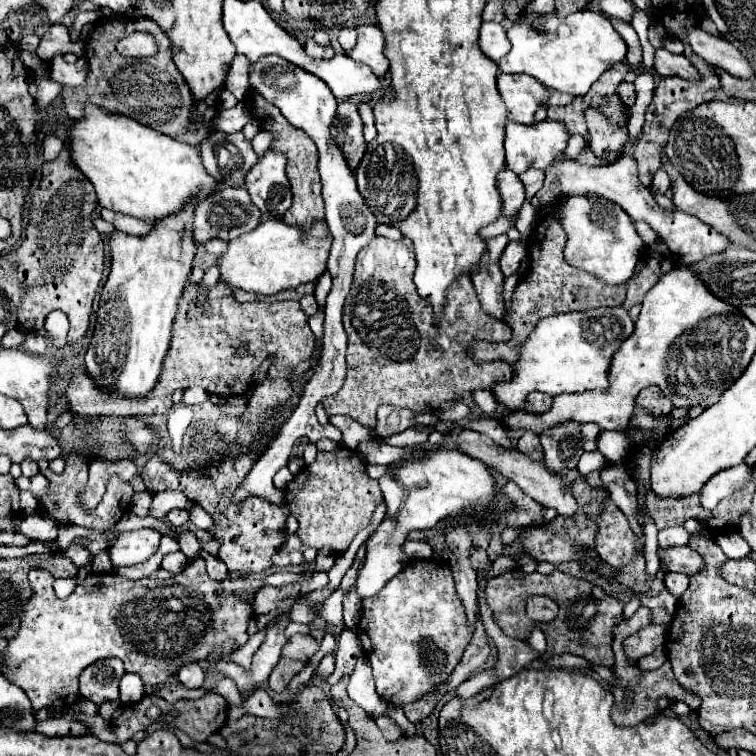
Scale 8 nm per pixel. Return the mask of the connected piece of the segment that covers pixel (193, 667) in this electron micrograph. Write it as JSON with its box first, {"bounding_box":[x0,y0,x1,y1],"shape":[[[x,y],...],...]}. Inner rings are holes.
{"bounding_box":[178,663,204,689],"shape":[[[188,663],[178,669],[178,681],[188,689],[198,689],[204,683],[204,671],[198,663]]]}

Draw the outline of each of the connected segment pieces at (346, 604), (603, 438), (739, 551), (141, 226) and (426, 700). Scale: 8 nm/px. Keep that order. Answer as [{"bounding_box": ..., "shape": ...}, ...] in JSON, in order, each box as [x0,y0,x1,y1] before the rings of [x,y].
[{"bounding_box":[342,587,360,629],"shape":[[[348,587],[346,591],[348,591],[348,595],[344,595],[344,601],[342,601],[344,625],[348,629],[354,629],[356,623],[358,623],[358,617],[360,617],[360,597],[352,595],[352,587]]]},{"bounding_box":[598,431,630,463],"shape":[[[602,431],[598,437],[598,451],[612,463],[620,463],[628,455],[630,443],[622,431]]]},{"bounding_box":[716,531,751,559],"shape":[[[730,531],[730,533],[720,535],[720,537],[716,539],[716,543],[722,547],[722,551],[726,553],[728,559],[741,559],[747,557],[751,552],[748,543],[738,531]]]},{"bounding_box":[100,209,152,235],"shape":[[[102,209],[100,211],[100,217],[104,221],[108,221],[108,223],[112,223],[118,231],[130,233],[130,235],[146,235],[152,229],[152,225],[148,221],[142,221],[142,219],[136,219],[136,217],[128,217],[124,213],[108,211],[108,209]]]},{"bounding_box":[402,693,440,723],"shape":[[[428,693],[422,699],[418,699],[418,701],[410,703],[410,705],[404,705],[402,707],[404,709],[404,715],[408,717],[408,721],[420,723],[422,719],[426,719],[438,707],[438,699],[440,699],[438,693]]]}]

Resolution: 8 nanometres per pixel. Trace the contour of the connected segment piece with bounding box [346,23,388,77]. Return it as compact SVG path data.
M360 23L356 27L358 39L356 45L346 51L346 55L354 61L366 63L376 77L384 77L388 73L388 59L384 57L384 37L378 25L372 23Z

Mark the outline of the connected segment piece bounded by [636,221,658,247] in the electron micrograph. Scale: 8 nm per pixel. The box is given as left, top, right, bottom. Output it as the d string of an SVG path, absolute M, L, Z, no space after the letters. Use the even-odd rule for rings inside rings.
M636 221L636 231L640 233L640 237L642 237L642 241L646 243L646 247L648 247L650 243L654 243L654 241L656 241L656 237L658 237L658 233L656 233L656 231L652 231L652 229L650 229L650 225L646 225L644 221Z

